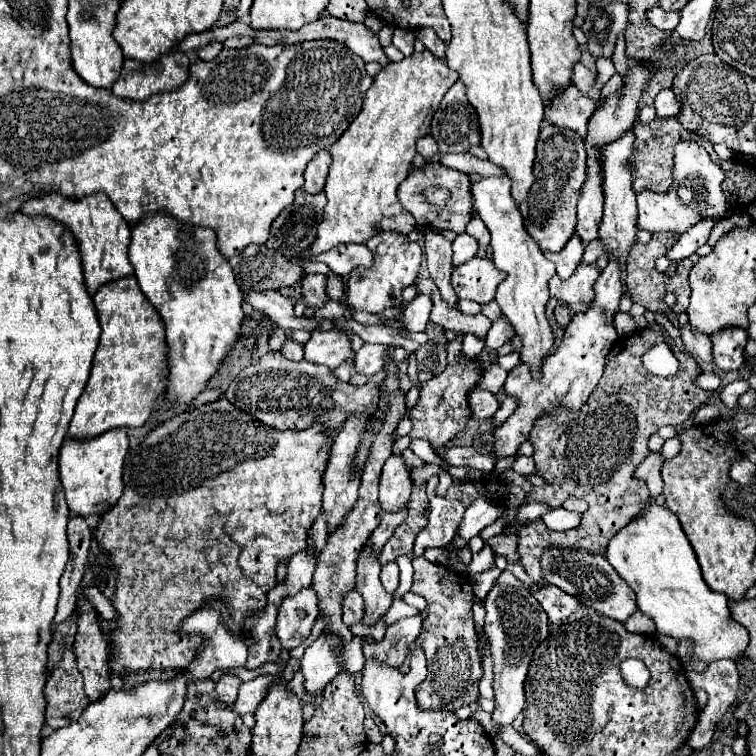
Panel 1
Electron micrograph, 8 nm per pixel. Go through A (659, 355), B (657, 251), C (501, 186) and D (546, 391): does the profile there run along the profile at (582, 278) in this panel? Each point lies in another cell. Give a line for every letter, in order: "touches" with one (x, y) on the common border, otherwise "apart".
A: apart
B: apart
C: touches (548, 284)
D: touches (593, 288)

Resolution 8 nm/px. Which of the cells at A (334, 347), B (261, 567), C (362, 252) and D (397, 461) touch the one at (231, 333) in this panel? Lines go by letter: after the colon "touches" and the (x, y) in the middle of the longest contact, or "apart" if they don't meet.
A: apart
B: touches (183, 409)
C: apart
D: apart

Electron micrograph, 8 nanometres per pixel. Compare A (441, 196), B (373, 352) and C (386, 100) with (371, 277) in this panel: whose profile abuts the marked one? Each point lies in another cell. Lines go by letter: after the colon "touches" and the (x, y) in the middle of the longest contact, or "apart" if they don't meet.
A: apart
B: apart
C: touches (387, 230)

